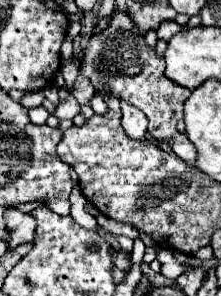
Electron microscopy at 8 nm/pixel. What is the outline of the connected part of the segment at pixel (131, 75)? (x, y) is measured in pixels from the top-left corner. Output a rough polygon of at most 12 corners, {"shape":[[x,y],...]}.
{"shape":[[134,29],[92,37],[80,75],[106,85],[148,117],[190,167],[194,145],[178,133],[182,89],[164,57]]}

